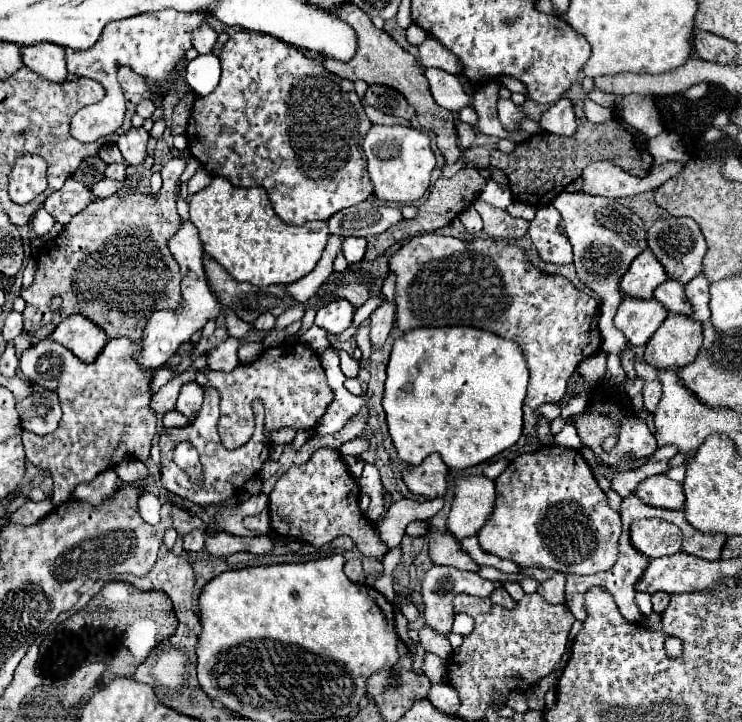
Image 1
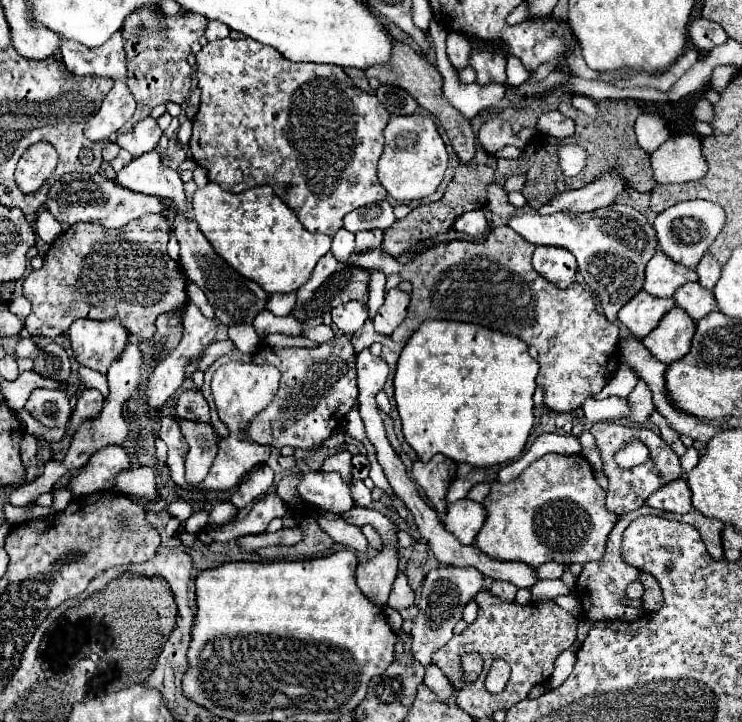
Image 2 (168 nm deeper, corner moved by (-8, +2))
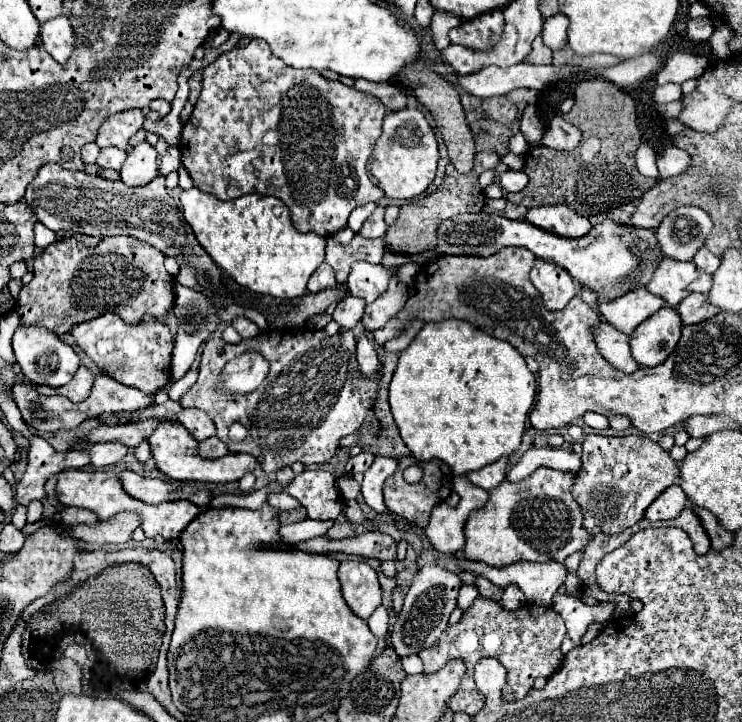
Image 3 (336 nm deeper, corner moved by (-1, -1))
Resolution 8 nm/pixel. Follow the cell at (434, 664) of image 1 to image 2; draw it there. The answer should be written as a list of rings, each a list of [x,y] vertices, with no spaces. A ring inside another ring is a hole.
[[[436,567],[432,569],[422,585],[420,593],[420,613],[412,625],[412,655],[418,663],[428,667],[432,663],[432,655],[442,649],[452,639],[454,625],[462,619],[462,611],[466,603],[484,589],[484,575],[476,569],[460,569],[460,567]]]

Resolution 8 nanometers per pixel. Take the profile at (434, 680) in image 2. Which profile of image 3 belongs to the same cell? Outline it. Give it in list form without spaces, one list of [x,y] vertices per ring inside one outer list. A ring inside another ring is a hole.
[[[407,656],[407,658],[403,658],[401,660],[403,662],[403,670],[407,672],[407,674],[421,674],[423,672],[423,664],[421,664],[421,658],[419,656]]]

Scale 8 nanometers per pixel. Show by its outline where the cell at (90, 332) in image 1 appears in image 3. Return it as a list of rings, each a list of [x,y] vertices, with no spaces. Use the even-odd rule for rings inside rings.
[[[107,312],[99,318],[73,326],[71,334],[77,346],[101,370],[105,370],[105,374],[109,374],[111,378],[115,378],[125,386],[133,386],[145,394],[157,394],[171,380],[173,336],[165,322],[151,320],[139,324],[125,324],[119,316]]]

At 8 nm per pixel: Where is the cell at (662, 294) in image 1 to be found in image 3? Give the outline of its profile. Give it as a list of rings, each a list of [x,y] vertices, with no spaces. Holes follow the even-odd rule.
[[[693,292],[677,306],[677,312],[679,312],[683,324],[687,326],[687,324],[697,324],[697,322],[703,322],[703,320],[715,316],[719,312],[719,308],[709,304],[707,294]]]

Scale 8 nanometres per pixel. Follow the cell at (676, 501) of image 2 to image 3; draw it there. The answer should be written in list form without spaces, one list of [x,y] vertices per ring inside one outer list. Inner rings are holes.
[[[669,486],[645,512],[645,518],[649,522],[659,520],[671,520],[677,518],[679,512],[687,506],[687,496],[679,486]]]

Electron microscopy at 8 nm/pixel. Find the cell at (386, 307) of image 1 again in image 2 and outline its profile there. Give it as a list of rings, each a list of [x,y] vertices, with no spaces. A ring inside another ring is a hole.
[[[390,289],[386,293],[386,301],[384,305],[380,307],[378,315],[374,317],[374,327],[380,335],[390,335],[406,317],[406,311],[408,311],[408,303],[410,303],[410,297],[408,293],[402,293],[400,289]]]

